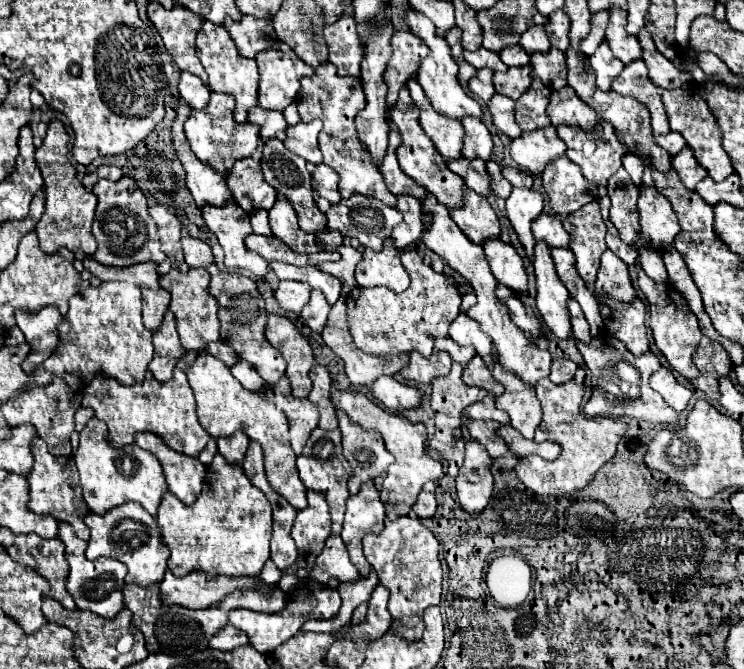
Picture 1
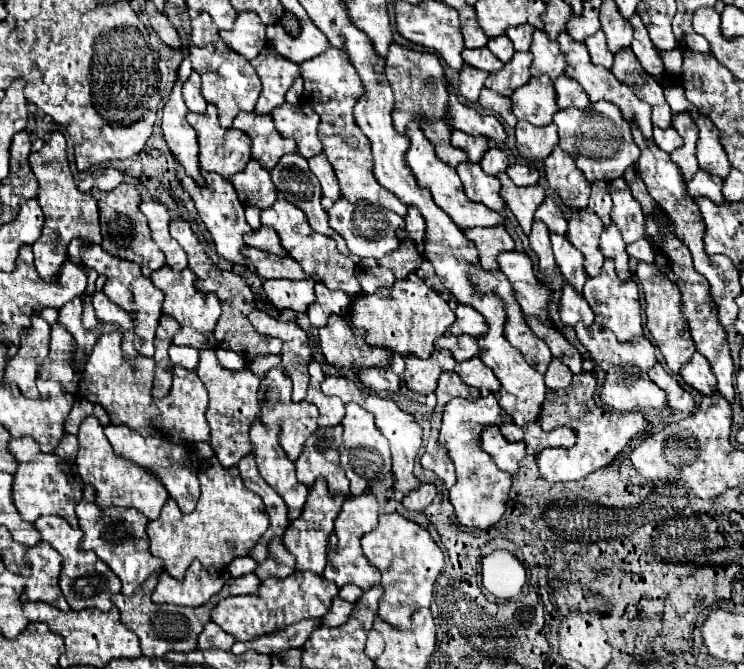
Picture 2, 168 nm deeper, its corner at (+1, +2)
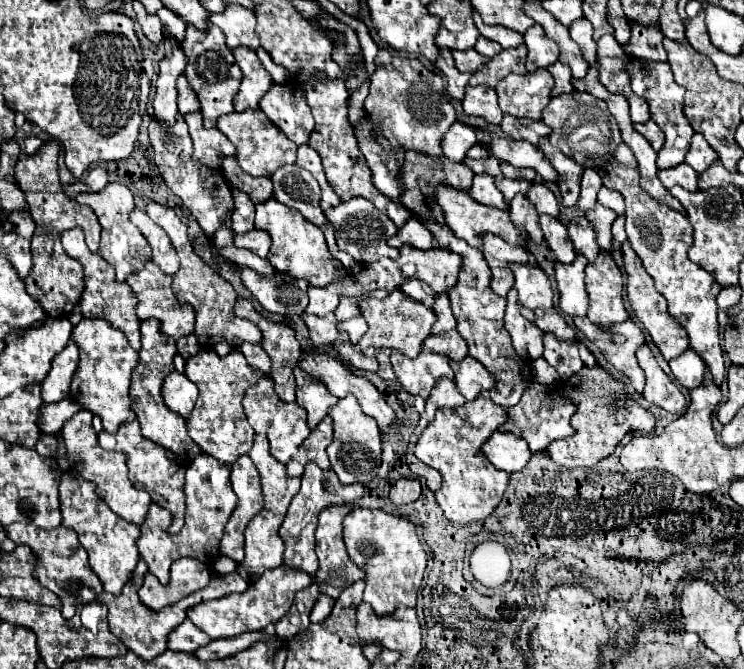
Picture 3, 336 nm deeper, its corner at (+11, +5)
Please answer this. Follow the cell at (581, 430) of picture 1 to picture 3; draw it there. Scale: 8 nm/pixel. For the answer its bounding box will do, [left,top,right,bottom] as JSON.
[547,367,655,467]

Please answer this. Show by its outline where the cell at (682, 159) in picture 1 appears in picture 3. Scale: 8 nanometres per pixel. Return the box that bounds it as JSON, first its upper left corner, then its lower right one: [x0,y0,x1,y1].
[627,59,695,169]

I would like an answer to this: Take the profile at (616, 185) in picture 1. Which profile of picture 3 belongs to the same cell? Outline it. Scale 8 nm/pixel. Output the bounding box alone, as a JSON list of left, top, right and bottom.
[597,187,625,215]

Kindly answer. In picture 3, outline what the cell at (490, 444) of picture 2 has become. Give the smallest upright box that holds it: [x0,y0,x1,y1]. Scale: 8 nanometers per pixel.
[481,431,531,473]

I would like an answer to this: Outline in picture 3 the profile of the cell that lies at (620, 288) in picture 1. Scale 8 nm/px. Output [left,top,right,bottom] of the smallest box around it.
[585,205,617,251]

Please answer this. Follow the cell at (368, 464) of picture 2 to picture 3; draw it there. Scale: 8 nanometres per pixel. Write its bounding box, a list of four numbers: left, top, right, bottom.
[327,395,381,485]

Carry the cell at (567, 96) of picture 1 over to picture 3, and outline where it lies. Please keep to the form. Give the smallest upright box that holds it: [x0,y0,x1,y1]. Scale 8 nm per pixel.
[549,63,573,97]

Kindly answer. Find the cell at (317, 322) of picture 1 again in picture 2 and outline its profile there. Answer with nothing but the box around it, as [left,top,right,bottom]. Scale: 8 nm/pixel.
[307,282,349,328]

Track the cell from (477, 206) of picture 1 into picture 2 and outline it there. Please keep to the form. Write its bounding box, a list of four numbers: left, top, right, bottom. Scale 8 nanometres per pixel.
[465,226,515,270]

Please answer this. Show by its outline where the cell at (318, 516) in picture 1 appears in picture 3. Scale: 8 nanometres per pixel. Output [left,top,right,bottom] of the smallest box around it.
[279,463,363,575]

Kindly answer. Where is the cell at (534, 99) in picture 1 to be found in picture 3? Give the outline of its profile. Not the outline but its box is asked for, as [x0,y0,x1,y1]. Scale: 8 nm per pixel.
[495,69,553,121]

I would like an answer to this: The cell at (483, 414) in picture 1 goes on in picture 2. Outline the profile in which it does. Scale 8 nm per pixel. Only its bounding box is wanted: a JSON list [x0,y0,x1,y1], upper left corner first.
[439,394,511,530]

